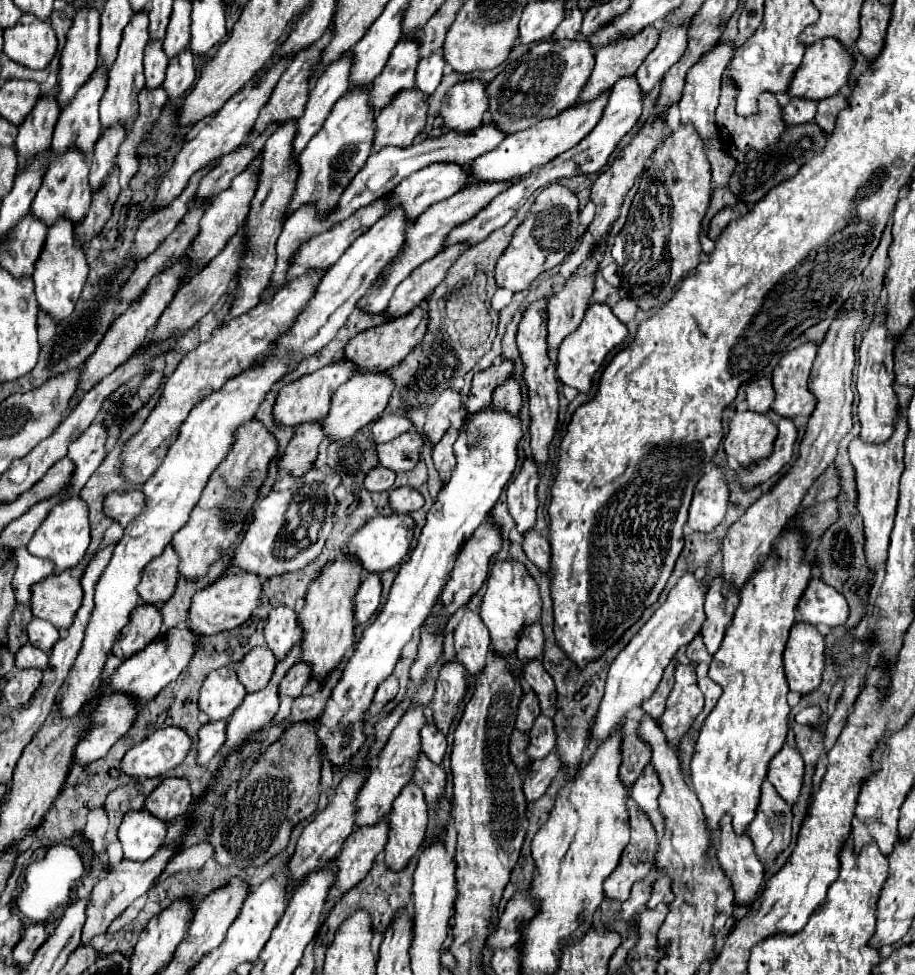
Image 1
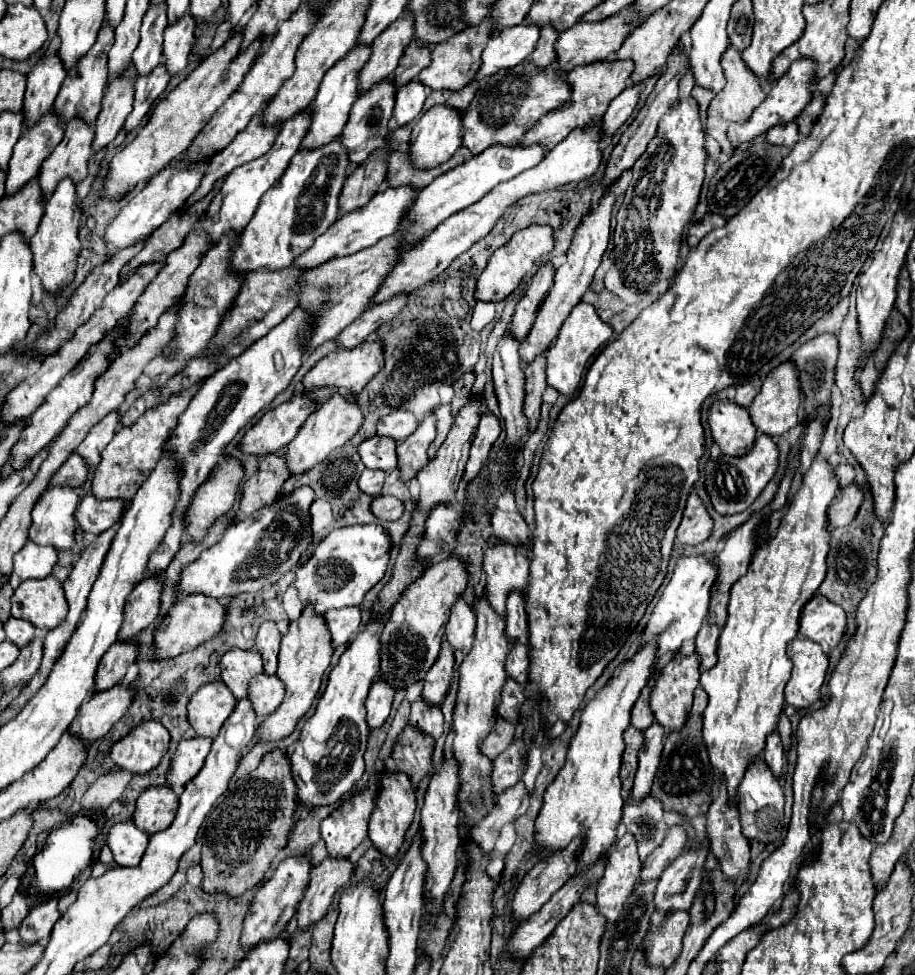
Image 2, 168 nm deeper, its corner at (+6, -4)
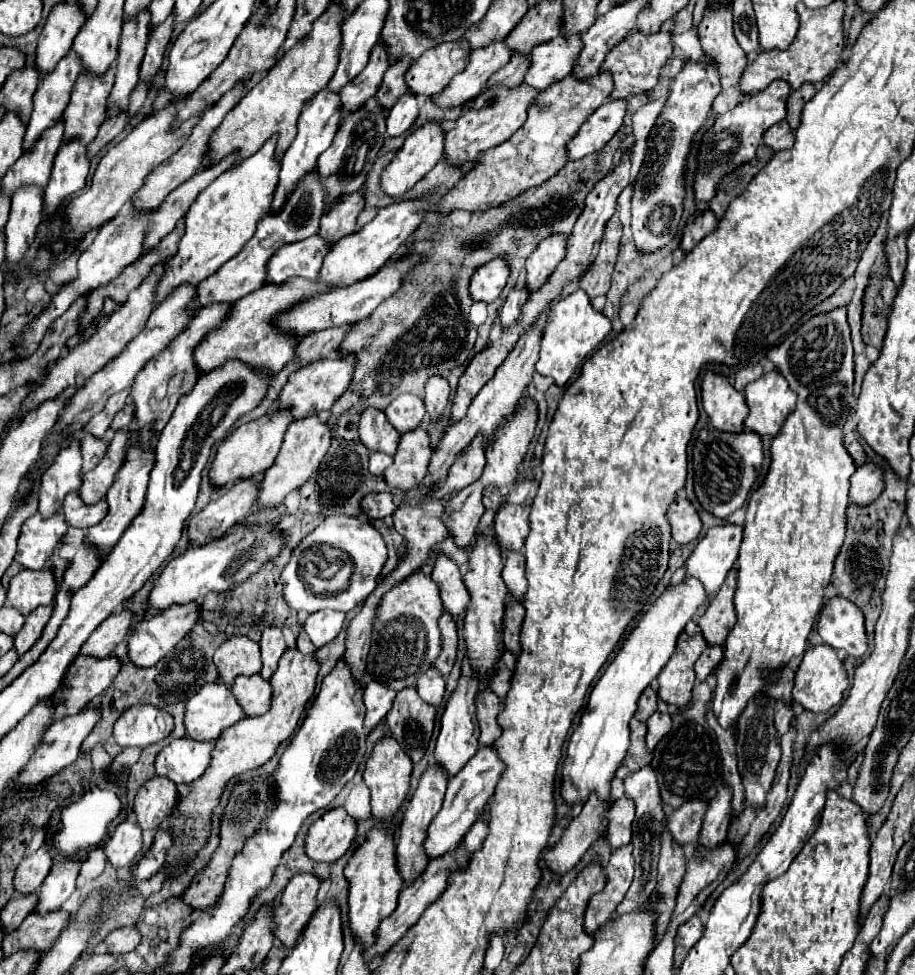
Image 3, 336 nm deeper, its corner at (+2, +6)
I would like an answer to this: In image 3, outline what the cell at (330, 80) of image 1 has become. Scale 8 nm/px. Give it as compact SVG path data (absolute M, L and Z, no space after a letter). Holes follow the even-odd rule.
M277 134L269 138L253 156L245 158L241 164L223 172L211 186L207 186L197 200L191 204L185 220L185 236L179 242L177 254L169 260L169 274L161 282L161 300L177 282L201 282L211 276L227 260L237 256L241 248L253 238L257 224L269 214L275 188L279 184L281 158L277 158Z

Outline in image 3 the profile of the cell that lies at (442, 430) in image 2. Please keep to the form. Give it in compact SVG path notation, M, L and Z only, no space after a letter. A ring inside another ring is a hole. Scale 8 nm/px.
M439 376L429 378L425 386L425 404L427 404L429 416L433 418L433 422L437 422L449 404L449 384L445 378L439 378Z

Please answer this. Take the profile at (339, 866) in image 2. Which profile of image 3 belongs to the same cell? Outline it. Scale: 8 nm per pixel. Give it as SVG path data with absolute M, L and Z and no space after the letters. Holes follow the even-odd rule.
M295 874L283 890L279 898L281 910L277 910L277 918L281 918L281 922L277 922L277 938L287 950L297 944L305 926L319 908L319 886L321 878L315 874Z

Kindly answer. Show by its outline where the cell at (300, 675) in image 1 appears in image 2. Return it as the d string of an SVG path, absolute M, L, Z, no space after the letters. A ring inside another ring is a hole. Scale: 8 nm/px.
M255 676L249 680L247 700L251 700L253 710L257 712L257 720L265 720L271 716L285 696L285 686L277 676Z

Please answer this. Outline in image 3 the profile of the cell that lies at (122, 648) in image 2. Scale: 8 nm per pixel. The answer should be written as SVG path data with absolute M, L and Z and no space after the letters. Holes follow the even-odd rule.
M79 654L55 694L61 698L57 710L55 710L55 720L61 720L65 716L77 714L83 710L93 698L97 698L105 688L111 686L115 676L121 670L121 662L117 656L107 656L107 658L91 658Z

